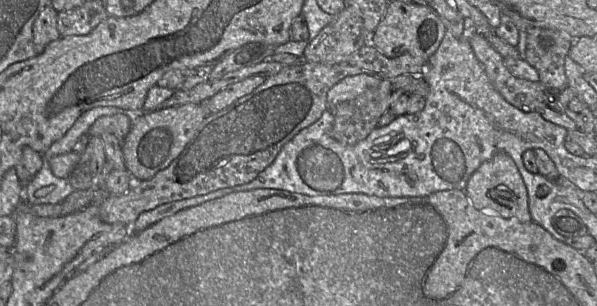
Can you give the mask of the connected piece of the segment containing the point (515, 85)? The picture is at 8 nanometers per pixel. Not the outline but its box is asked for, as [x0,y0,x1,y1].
[463,29,577,130]

